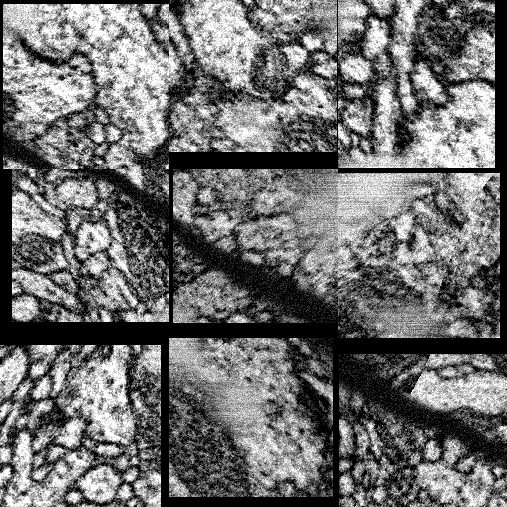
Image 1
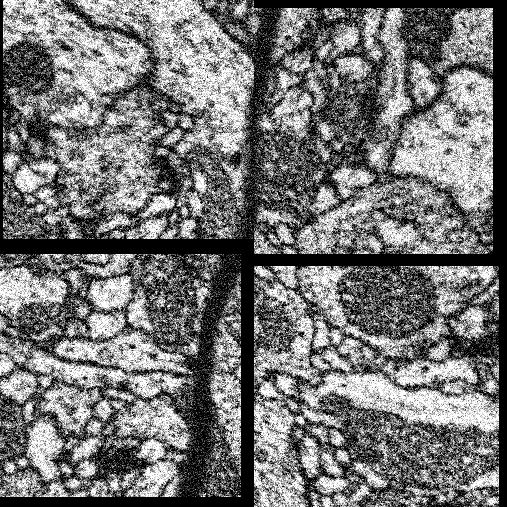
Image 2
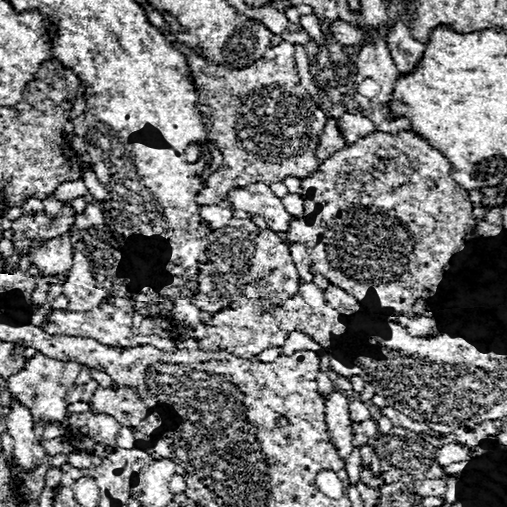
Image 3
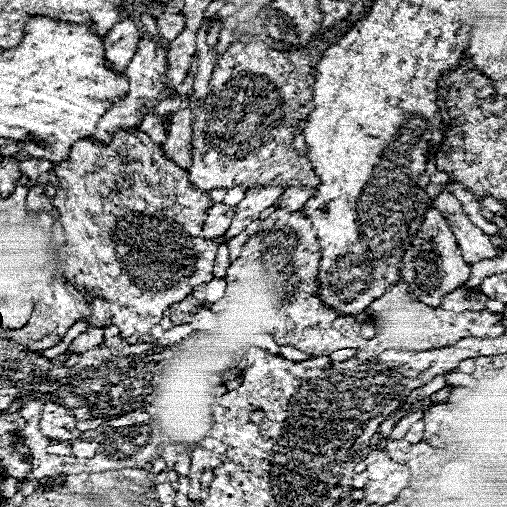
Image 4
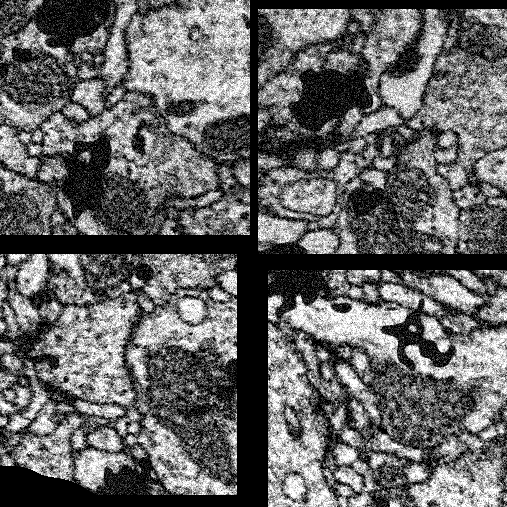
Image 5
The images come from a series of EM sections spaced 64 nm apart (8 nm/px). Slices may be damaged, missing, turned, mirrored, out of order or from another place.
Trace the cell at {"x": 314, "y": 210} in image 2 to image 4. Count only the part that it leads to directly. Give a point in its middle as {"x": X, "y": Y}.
{"x": 178, "y": 143}

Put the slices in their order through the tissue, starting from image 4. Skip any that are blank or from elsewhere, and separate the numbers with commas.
4, 3, 2, 1, 5

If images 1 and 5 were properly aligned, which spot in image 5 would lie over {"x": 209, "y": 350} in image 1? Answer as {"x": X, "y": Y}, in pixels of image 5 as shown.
{"x": 206, "y": 317}

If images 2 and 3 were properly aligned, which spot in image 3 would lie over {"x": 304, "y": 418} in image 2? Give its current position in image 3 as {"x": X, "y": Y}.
{"x": 329, "y": 368}

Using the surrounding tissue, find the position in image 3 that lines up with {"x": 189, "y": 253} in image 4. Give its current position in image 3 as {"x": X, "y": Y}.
{"x": 330, "y": 242}

